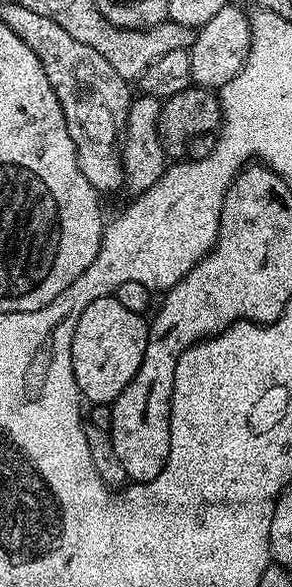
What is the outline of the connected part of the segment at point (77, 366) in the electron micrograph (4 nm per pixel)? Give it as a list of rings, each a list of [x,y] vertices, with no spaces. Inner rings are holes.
[[[117,296],[100,297],[79,315],[75,339],[71,339],[71,363],[75,383],[82,398],[93,405],[109,405],[121,394],[123,387],[135,379],[139,363],[147,351],[149,325],[142,314],[127,311]]]

